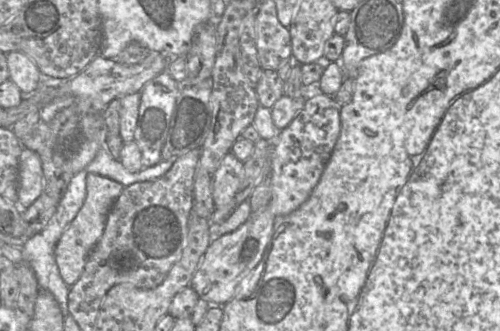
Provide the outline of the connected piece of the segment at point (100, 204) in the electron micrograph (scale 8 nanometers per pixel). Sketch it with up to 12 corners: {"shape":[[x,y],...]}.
{"shape":[[95,173],[86,198],[55,247],[71,287],[101,238],[124,187]]}

